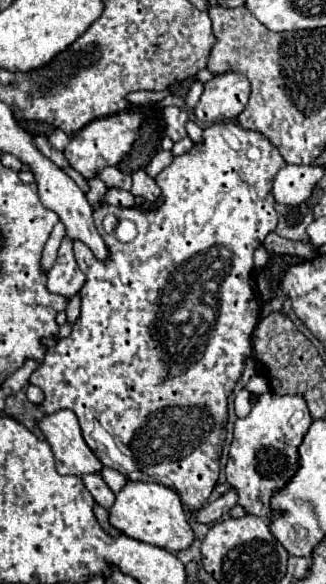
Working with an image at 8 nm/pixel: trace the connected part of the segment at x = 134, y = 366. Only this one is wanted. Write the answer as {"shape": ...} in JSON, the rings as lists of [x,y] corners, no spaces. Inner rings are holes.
{"shape":[[[213,123],[203,131],[203,137],[205,137],[205,141],[197,143],[185,155],[175,157],[173,163],[167,165],[155,177],[157,185],[163,191],[163,205],[159,205],[155,211],[139,211],[139,209],[125,209],[125,207],[113,207],[113,205],[103,205],[97,211],[93,211],[95,227],[97,227],[99,235],[105,239],[105,245],[109,247],[109,259],[99,261],[93,255],[93,251],[89,251],[89,247],[85,247],[81,241],[73,241],[73,251],[75,251],[77,265],[85,273],[85,279],[87,279],[85,285],[79,291],[79,295],[81,295],[81,315],[79,315],[77,323],[73,325],[71,335],[65,337],[65,339],[59,339],[55,347],[47,349],[41,367],[29,377],[29,383],[37,385],[45,393],[43,403],[39,403],[37,407],[47,415],[49,415],[49,411],[61,411],[61,409],[75,411],[87,445],[103,461],[105,467],[113,467],[113,469],[117,467],[117,471],[121,471],[129,481],[133,481],[133,479],[153,481],[153,483],[161,483],[161,485],[177,491],[185,511],[201,509],[207,503],[207,499],[209,499],[209,495],[211,495],[211,491],[217,483],[217,477],[219,477],[219,457],[221,457],[221,447],[223,447],[223,441],[225,441],[225,425],[227,425],[227,399],[229,399],[231,391],[235,389],[235,385],[237,385],[241,373],[243,373],[245,359],[253,351],[251,337],[253,337],[253,331],[259,323],[259,303],[257,303],[257,297],[255,297],[255,291],[253,291],[253,281],[251,281],[253,251],[263,243],[265,235],[269,231],[275,231],[275,227],[277,227],[277,213],[275,213],[275,207],[273,207],[275,199],[271,195],[271,183],[273,183],[273,177],[277,175],[277,171],[285,165],[283,157],[273,149],[273,145],[263,135],[253,133],[253,131],[243,131],[235,123]],[[249,145],[257,145],[259,151],[255,151],[255,155],[251,151],[245,151]],[[105,211],[113,213],[118,220],[116,227],[112,231],[106,231],[107,233],[101,225],[101,221],[105,217]],[[95,419],[115,437],[117,447],[125,455],[131,455],[135,459],[135,463],[137,463],[135,471],[127,473],[123,467],[115,465],[107,457],[105,447],[99,445],[97,441],[89,439],[89,427],[93,427]]]}

